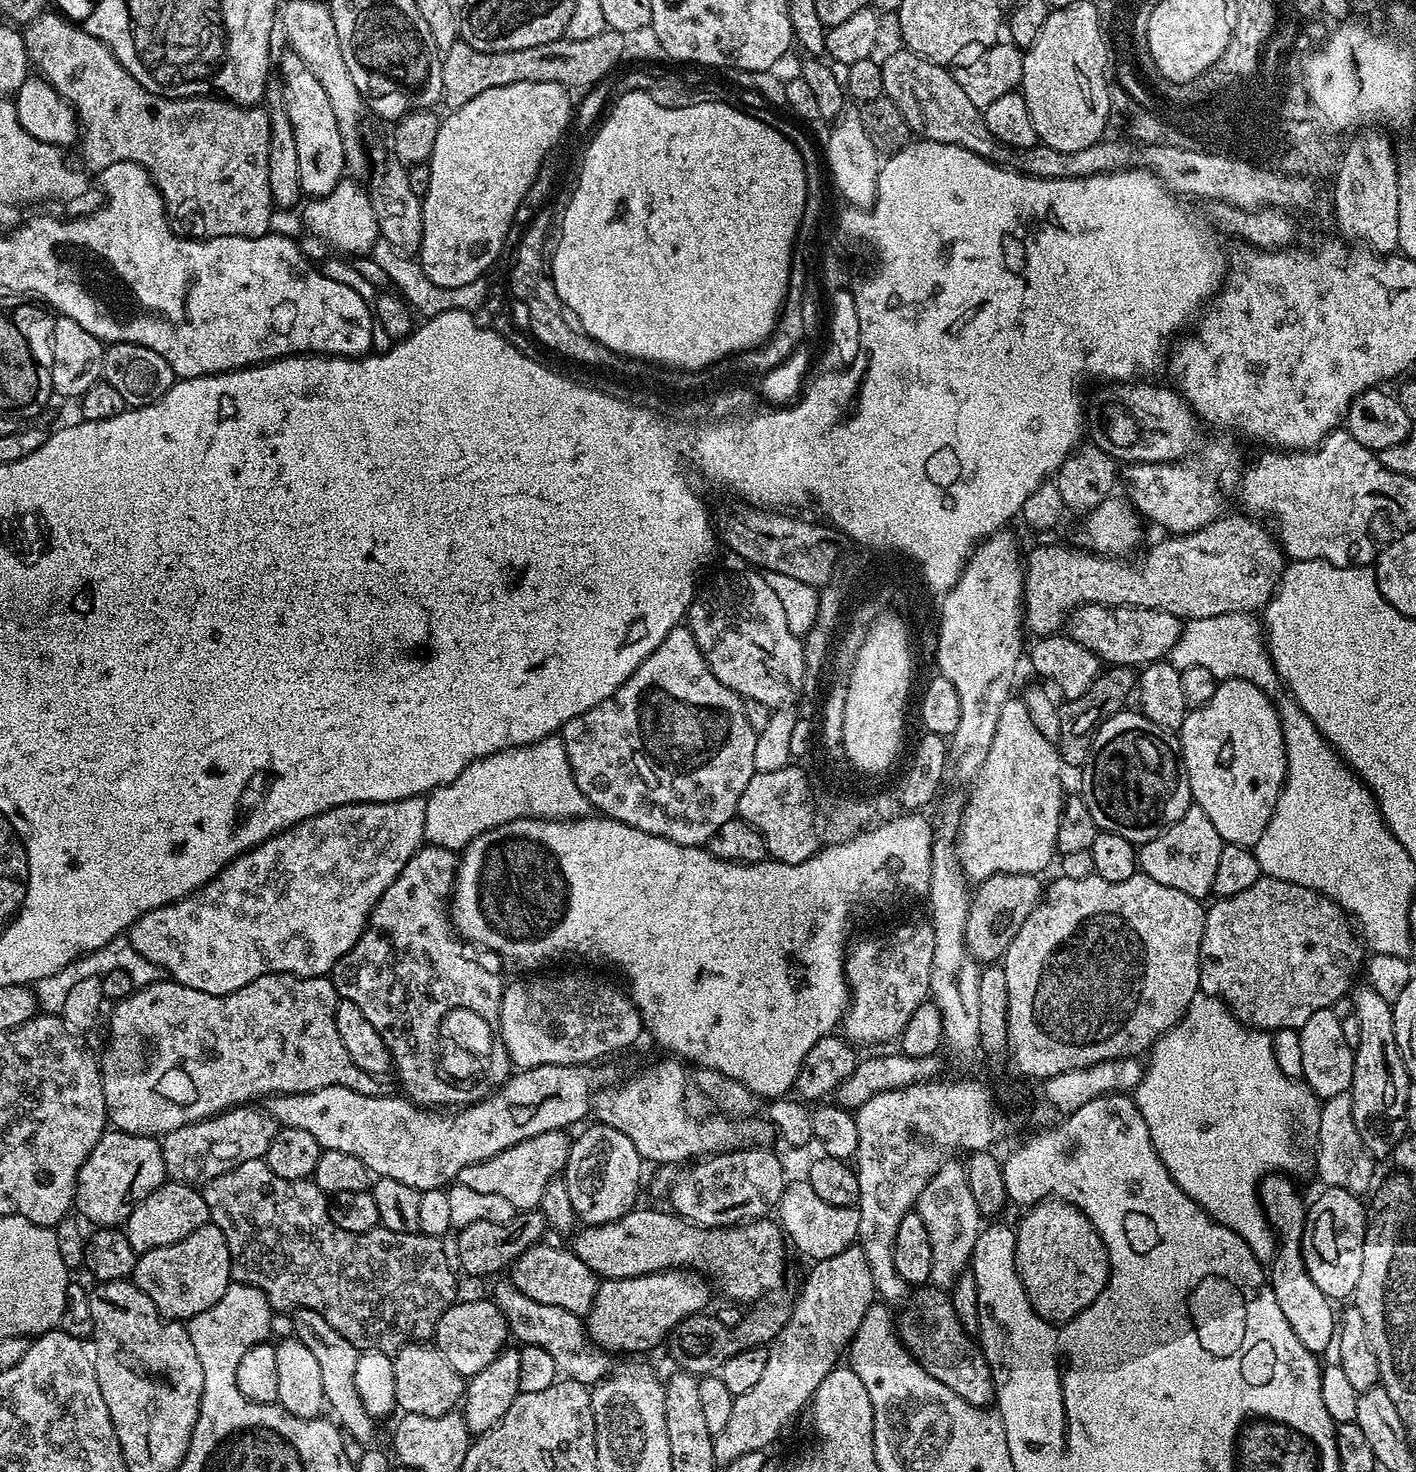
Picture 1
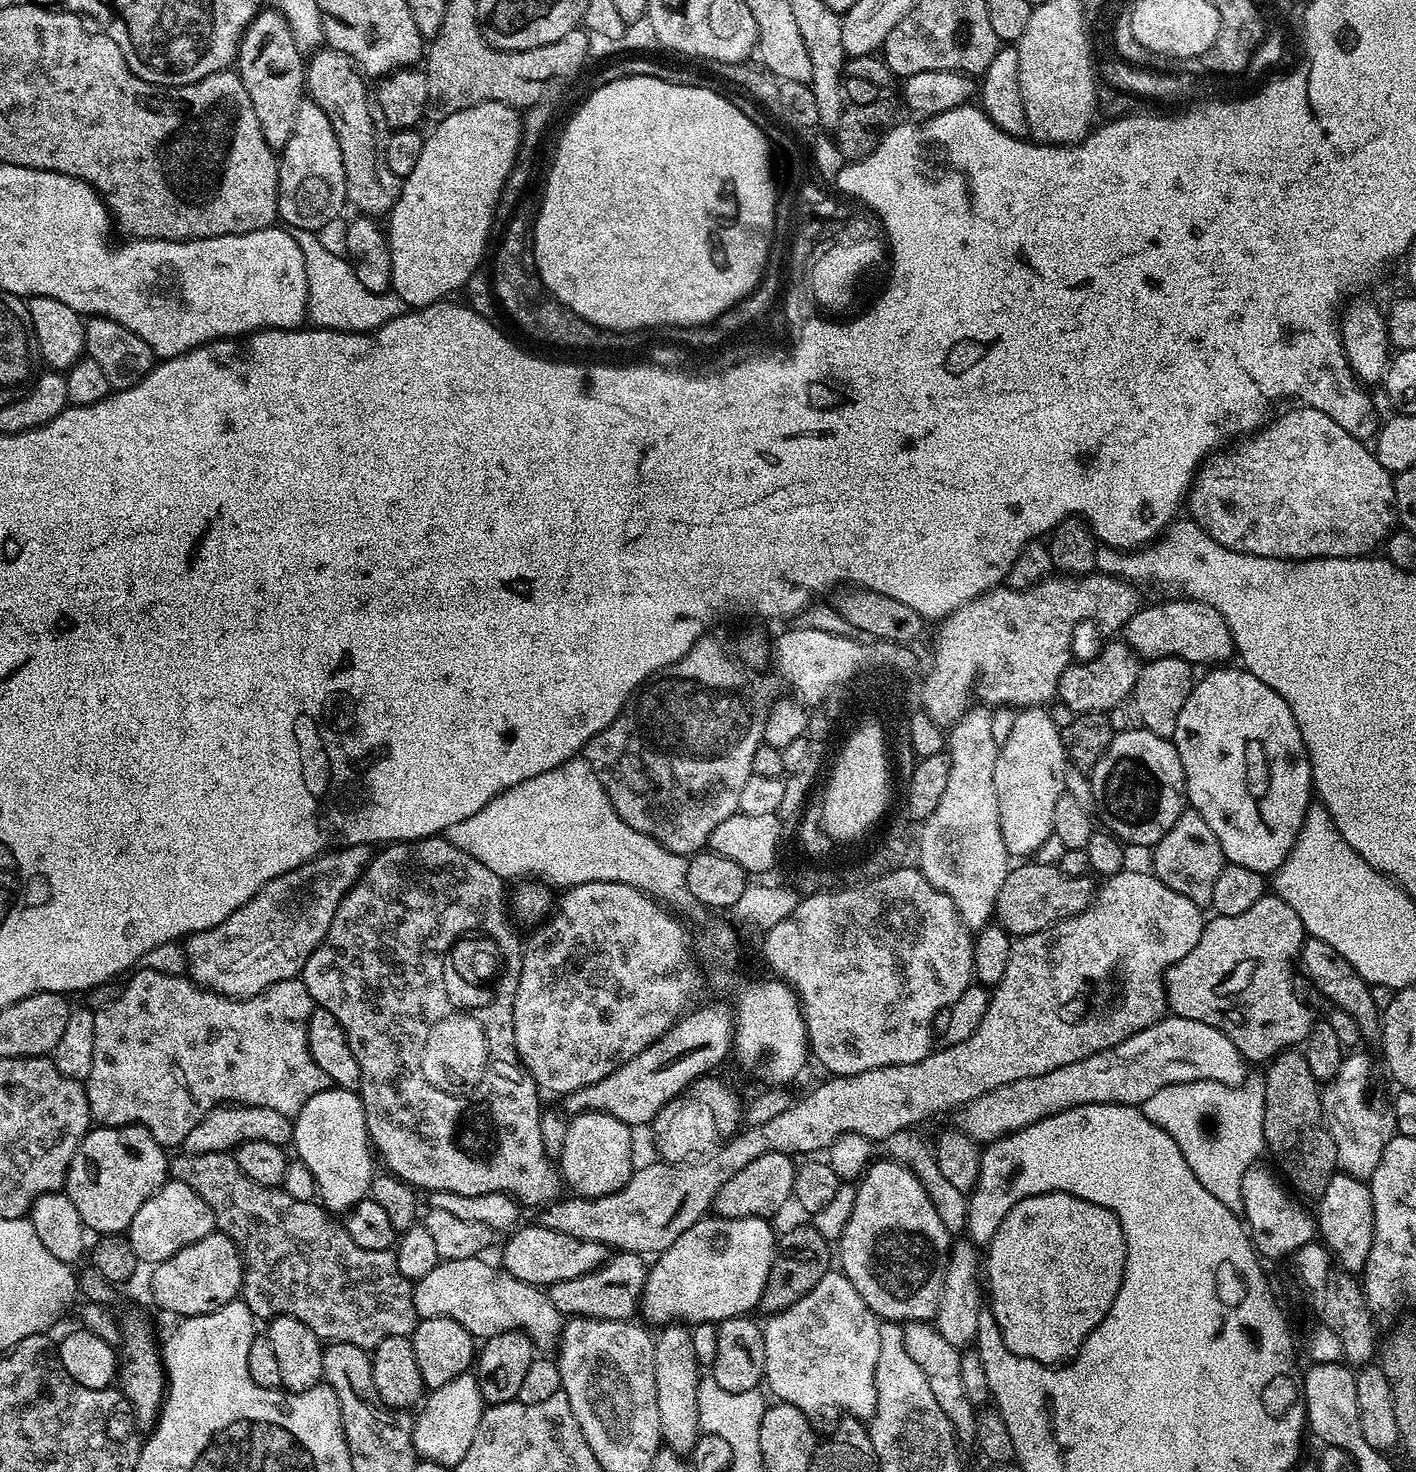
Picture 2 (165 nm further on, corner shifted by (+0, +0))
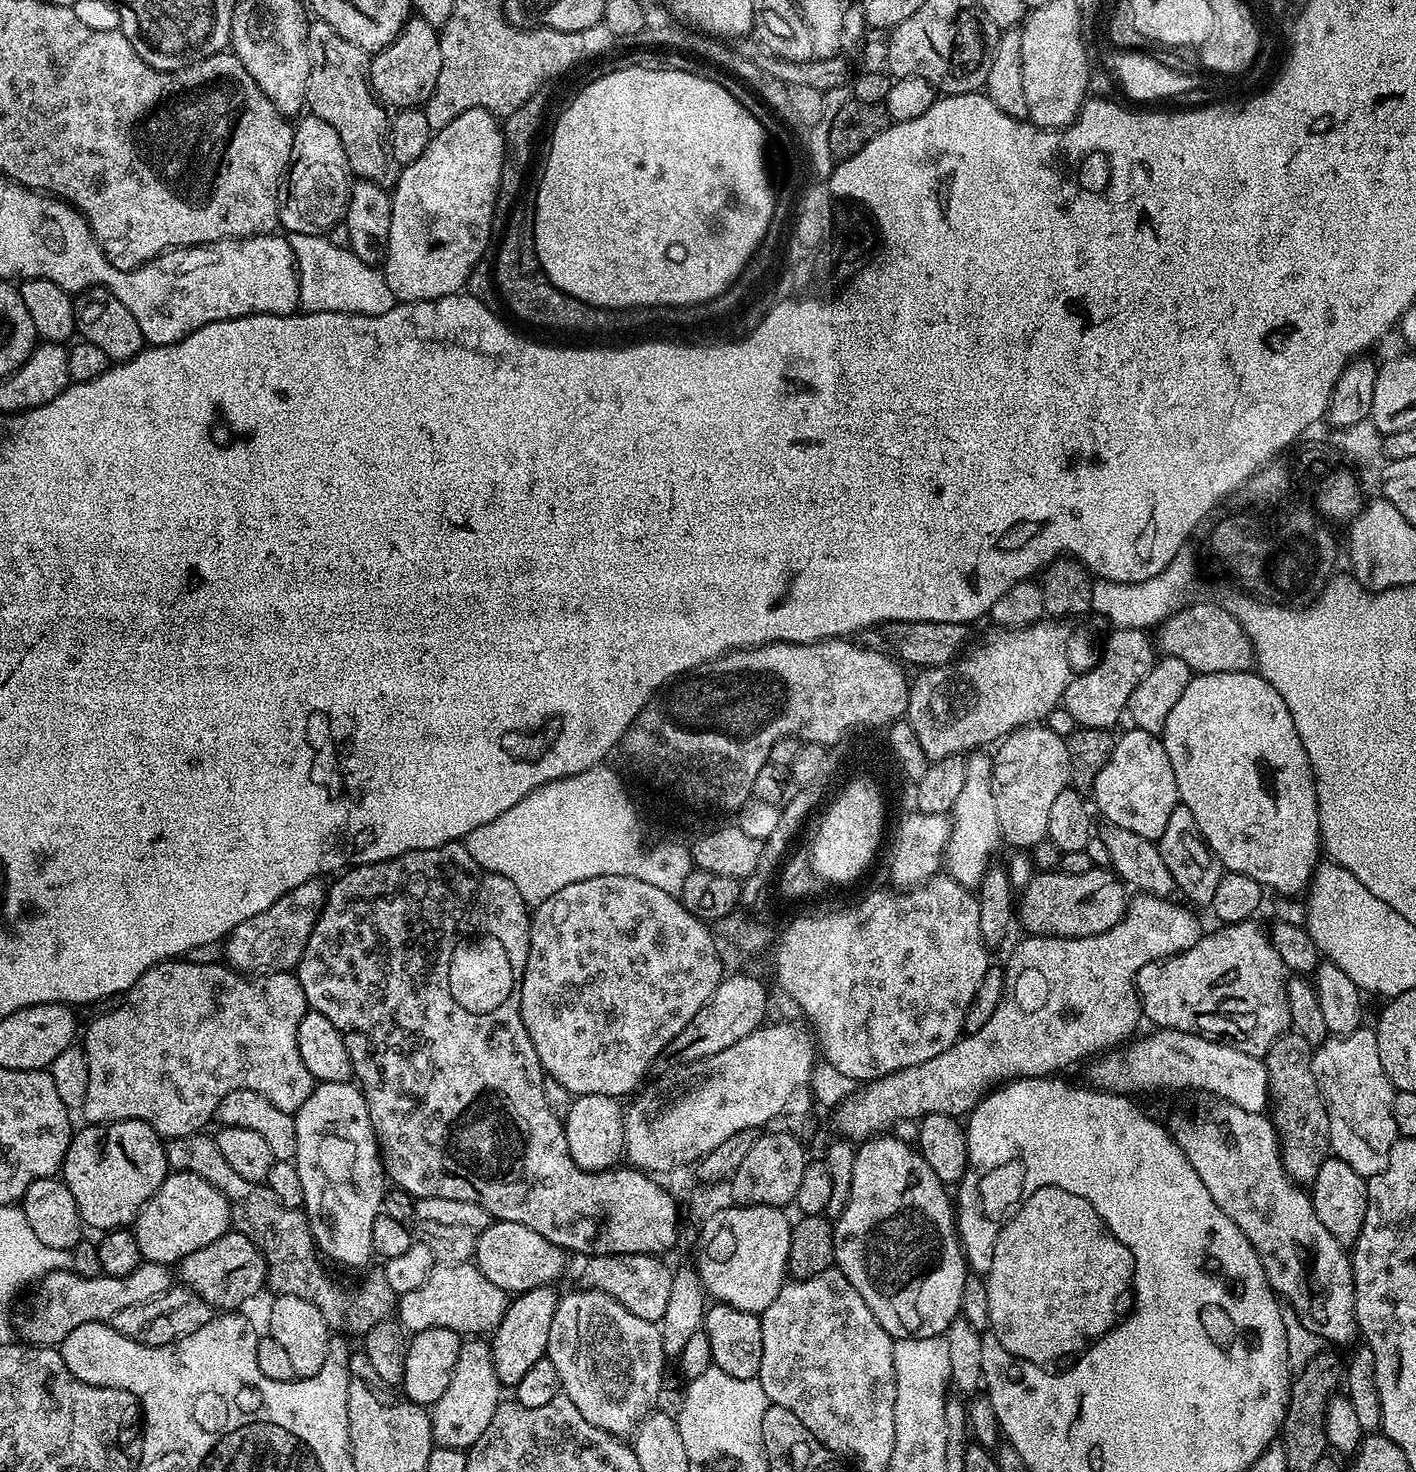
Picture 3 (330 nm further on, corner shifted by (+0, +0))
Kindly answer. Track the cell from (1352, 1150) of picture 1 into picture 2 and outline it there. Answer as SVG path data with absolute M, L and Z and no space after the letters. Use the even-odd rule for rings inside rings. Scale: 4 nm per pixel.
M1348 1052L1343 1057L1337 1072L1332 1079L1323 1085L1320 1101L1324 1107L1324 1122L1328 1125L1328 1132L1334 1138L1336 1147L1336 1162L1341 1173L1355 1176L1358 1180L1367 1181L1374 1174L1382 1154L1386 1150L1390 1139L1390 1120L1368 1101L1368 1087L1372 1084L1372 1060L1364 1052Z

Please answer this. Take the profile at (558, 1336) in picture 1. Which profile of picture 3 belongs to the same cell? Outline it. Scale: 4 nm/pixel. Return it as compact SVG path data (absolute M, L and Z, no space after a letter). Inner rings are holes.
M437 1263L418 1290L410 1290L399 1297L398 1319L412 1334L431 1328L449 1328L461 1334L488 1334L502 1322L509 1303L509 1293L494 1286L475 1263Z

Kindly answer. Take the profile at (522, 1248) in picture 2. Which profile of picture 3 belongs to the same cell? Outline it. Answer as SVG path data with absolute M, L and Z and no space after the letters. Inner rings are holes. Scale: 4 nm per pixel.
M496 1220L476 1237L474 1263L494 1286L509 1294L529 1292L535 1288L551 1285L564 1272L565 1249L542 1238L538 1230L522 1226L518 1222Z

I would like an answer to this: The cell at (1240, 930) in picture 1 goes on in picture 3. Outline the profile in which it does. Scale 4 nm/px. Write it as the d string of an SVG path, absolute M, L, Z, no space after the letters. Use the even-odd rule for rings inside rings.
M1256 922L1224 924L1217 932L1201 935L1190 950L1164 960L1151 960L1136 975L1136 990L1140 993L1142 1012L1153 1020L1157 1029L1173 1028L1179 1032L1194 1032L1209 1038L1223 1038L1238 1050L1264 1058L1271 1044L1292 1023L1288 1005L1286 969L1282 958L1274 950L1271 939Z

